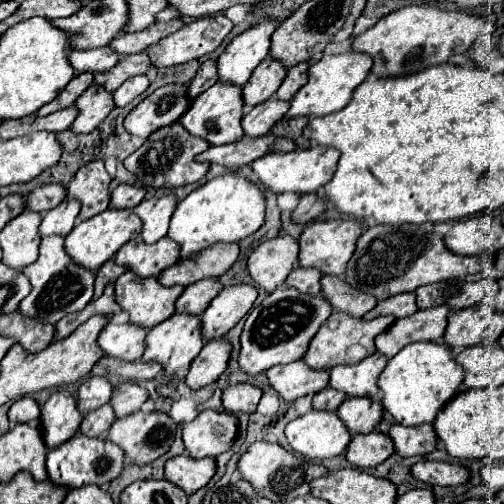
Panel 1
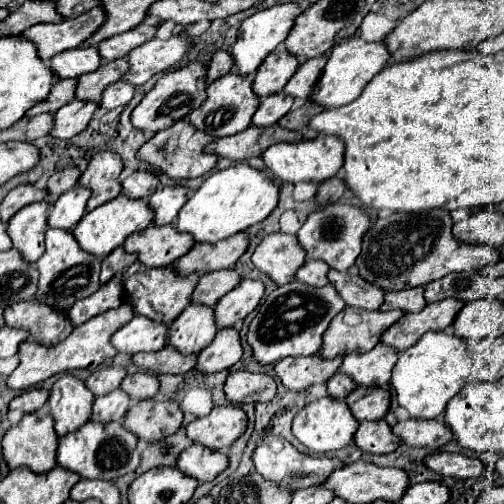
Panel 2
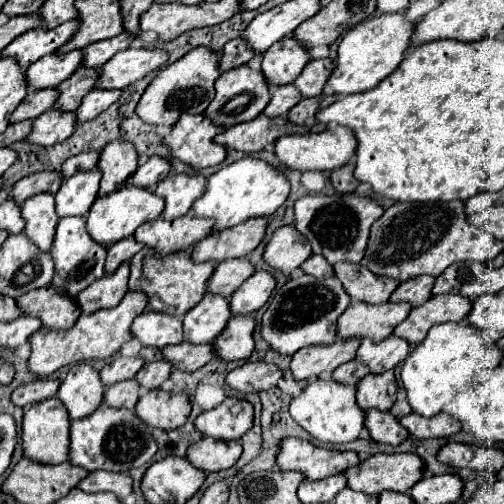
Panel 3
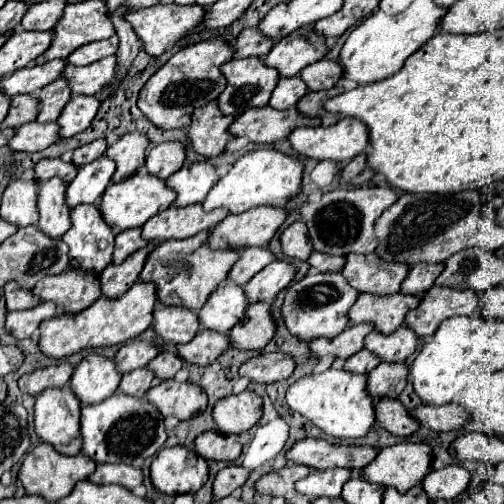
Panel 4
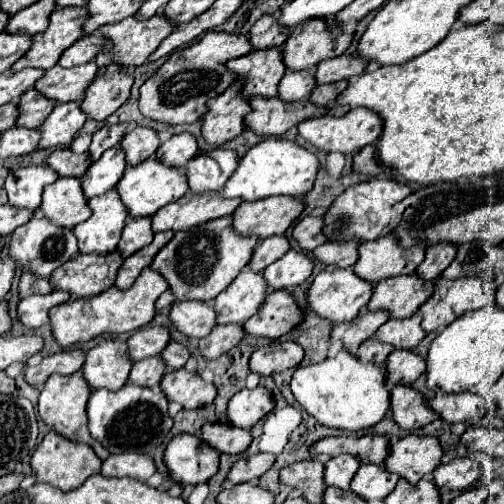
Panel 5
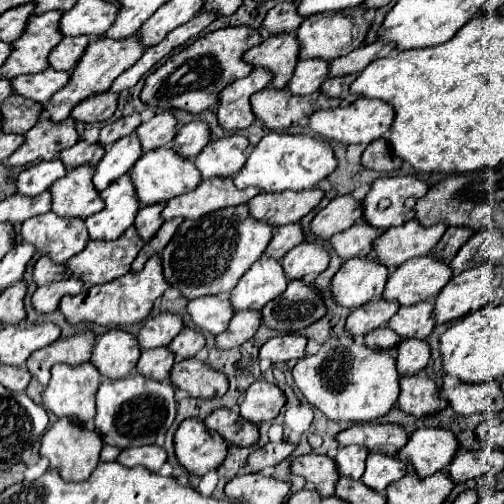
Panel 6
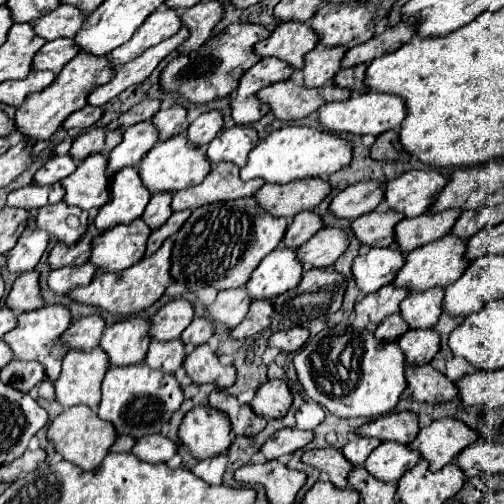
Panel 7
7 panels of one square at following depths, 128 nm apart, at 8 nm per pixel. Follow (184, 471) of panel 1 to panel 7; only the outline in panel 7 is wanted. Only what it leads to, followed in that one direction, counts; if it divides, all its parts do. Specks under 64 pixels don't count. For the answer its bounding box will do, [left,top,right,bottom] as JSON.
[210,390,266,436]

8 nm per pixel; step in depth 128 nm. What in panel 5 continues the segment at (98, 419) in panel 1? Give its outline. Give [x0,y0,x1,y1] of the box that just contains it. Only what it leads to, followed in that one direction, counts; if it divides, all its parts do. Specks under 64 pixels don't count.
[128,356,166,388]

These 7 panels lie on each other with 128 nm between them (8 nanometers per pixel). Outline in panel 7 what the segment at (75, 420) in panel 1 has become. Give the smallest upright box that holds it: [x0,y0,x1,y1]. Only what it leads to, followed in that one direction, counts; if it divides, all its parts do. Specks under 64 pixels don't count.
[100,316,150,368]

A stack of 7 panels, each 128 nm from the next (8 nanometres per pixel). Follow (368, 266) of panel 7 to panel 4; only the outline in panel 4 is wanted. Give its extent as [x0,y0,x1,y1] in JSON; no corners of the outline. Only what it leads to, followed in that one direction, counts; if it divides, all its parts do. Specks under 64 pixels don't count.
[280,272,358,342]

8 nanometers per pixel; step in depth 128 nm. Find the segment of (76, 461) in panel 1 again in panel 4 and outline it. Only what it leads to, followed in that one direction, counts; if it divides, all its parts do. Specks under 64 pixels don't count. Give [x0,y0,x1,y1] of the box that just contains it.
[80,394,166,468]

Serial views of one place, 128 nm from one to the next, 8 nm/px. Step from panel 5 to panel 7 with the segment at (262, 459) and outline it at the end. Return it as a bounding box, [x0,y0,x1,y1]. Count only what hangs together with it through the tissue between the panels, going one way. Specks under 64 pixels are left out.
[260,428,312,460]

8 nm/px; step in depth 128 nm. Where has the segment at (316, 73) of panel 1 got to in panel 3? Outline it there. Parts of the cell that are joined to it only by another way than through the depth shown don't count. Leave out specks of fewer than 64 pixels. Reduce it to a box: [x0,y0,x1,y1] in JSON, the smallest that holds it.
[324,12,414,96]

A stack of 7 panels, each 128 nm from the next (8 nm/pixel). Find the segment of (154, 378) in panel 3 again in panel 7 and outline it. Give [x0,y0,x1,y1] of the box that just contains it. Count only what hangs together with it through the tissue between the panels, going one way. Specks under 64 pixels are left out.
[180,318,214,348]

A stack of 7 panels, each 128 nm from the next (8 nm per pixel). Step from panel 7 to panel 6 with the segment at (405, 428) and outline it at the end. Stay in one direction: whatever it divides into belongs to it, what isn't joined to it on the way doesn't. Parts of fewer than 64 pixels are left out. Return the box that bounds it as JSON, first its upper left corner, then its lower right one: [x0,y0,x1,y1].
[336,424,408,456]

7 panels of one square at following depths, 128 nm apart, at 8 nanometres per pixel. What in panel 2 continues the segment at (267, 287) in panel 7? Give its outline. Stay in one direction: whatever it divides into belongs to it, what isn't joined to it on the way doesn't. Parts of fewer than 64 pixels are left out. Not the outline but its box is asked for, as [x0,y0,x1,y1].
[168,304,216,354]

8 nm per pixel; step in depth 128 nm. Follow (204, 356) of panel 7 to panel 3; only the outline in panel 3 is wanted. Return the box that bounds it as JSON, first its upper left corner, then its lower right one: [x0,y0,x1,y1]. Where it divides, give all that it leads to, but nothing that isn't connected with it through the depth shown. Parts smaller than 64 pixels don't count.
[136,390,192,430]

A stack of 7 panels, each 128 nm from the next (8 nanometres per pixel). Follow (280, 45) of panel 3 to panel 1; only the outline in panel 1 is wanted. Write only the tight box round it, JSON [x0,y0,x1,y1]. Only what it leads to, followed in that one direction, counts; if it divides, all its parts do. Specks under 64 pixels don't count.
[242,58,286,106]

